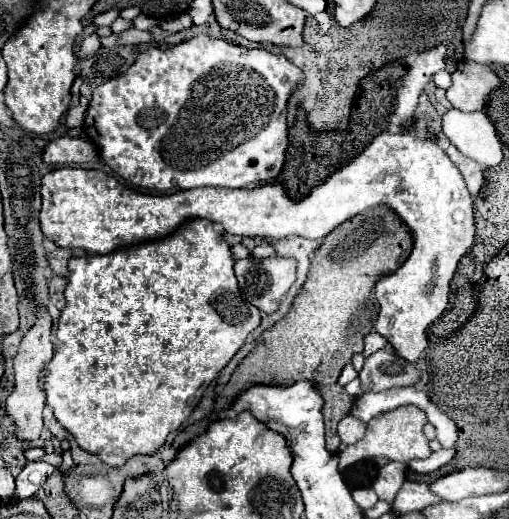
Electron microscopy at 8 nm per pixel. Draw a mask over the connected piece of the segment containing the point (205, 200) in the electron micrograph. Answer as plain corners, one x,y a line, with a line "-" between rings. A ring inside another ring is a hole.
383,132
379,134
357,158
353,158
347,166
337,170
323,182
313,188
313,192
295,202
291,200
281,184
265,184
253,190
229,190
229,188
193,188
175,194
141,194
131,188
119,184
113,176
101,170
83,170
83,168
55,168
43,176
41,182
41,230
61,248
83,248
97,254
109,254
117,248
153,242
159,238
171,236
181,224
193,218
205,218
211,222
223,224
225,232
251,236
251,238
285,238
285,236
303,236
303,238
323,238
341,222
361,214
371,206
385,204
391,208
401,222
411,230
413,250
409,258
389,276
381,278
375,286
375,296
379,300
381,312
375,324
375,330
389,340
395,352
407,362
415,362
419,354
427,348
427,328
433,324
449,302
449,282
457,270
459,260
471,250
475,242
475,224
473,224
473,200
465,186
465,180
459,168
449,160
445,150
437,144
437,136
431,132
425,138
419,138
411,132

